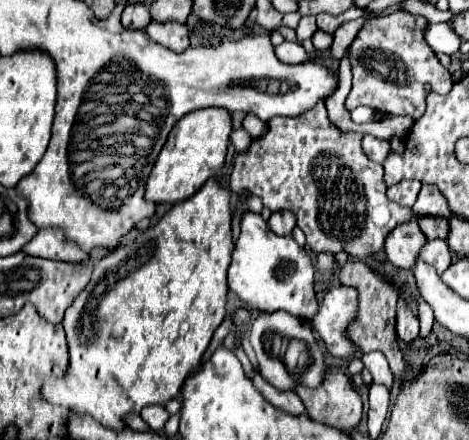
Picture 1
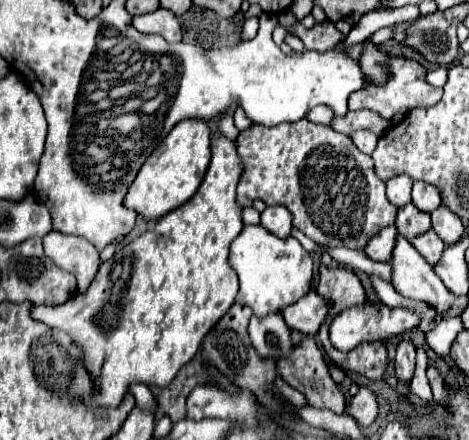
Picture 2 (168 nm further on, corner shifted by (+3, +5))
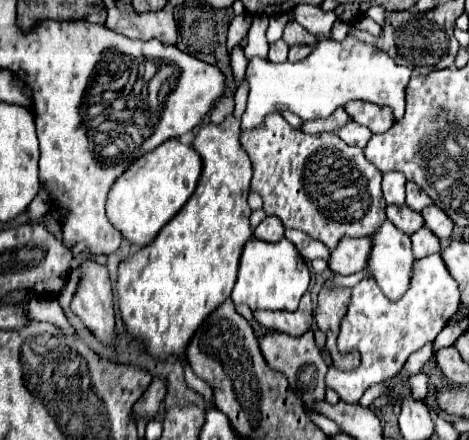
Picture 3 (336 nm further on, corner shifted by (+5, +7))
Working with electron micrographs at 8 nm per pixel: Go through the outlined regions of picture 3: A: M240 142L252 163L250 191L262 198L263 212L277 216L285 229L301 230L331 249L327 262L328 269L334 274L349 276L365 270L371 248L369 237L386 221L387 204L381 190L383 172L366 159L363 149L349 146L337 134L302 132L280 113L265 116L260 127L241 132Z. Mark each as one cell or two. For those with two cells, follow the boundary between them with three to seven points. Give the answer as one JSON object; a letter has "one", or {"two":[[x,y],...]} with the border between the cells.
{"A":{"two":[[368,237],[345,236],[330,248]]}}

